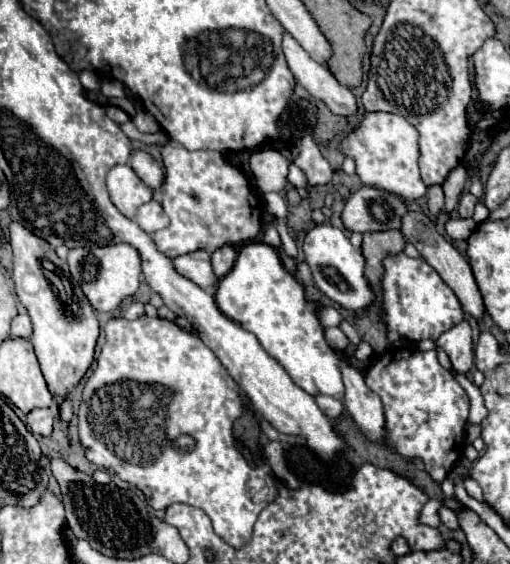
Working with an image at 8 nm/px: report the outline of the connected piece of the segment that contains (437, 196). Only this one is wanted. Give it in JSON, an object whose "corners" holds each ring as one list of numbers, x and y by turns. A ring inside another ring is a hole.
{"corners":[[429,185,429,211,433,215,439,215,443,209,443,189,439,185]]}

